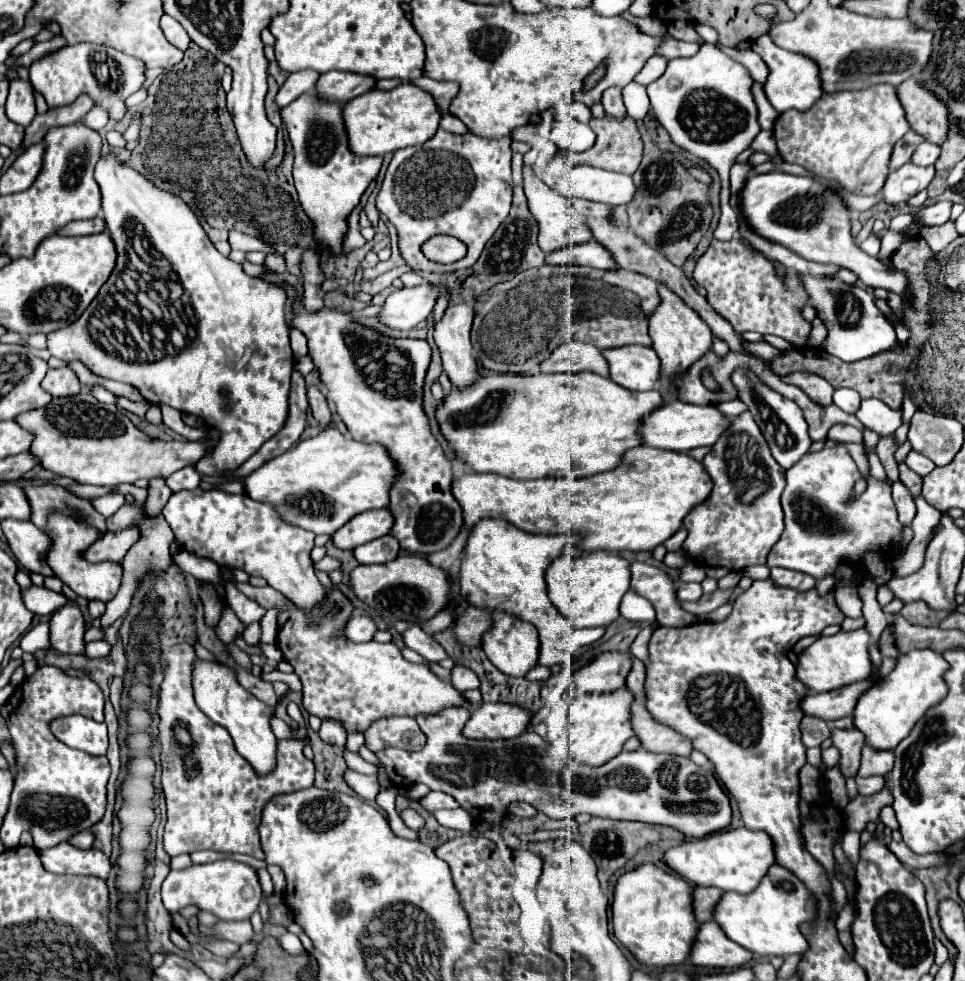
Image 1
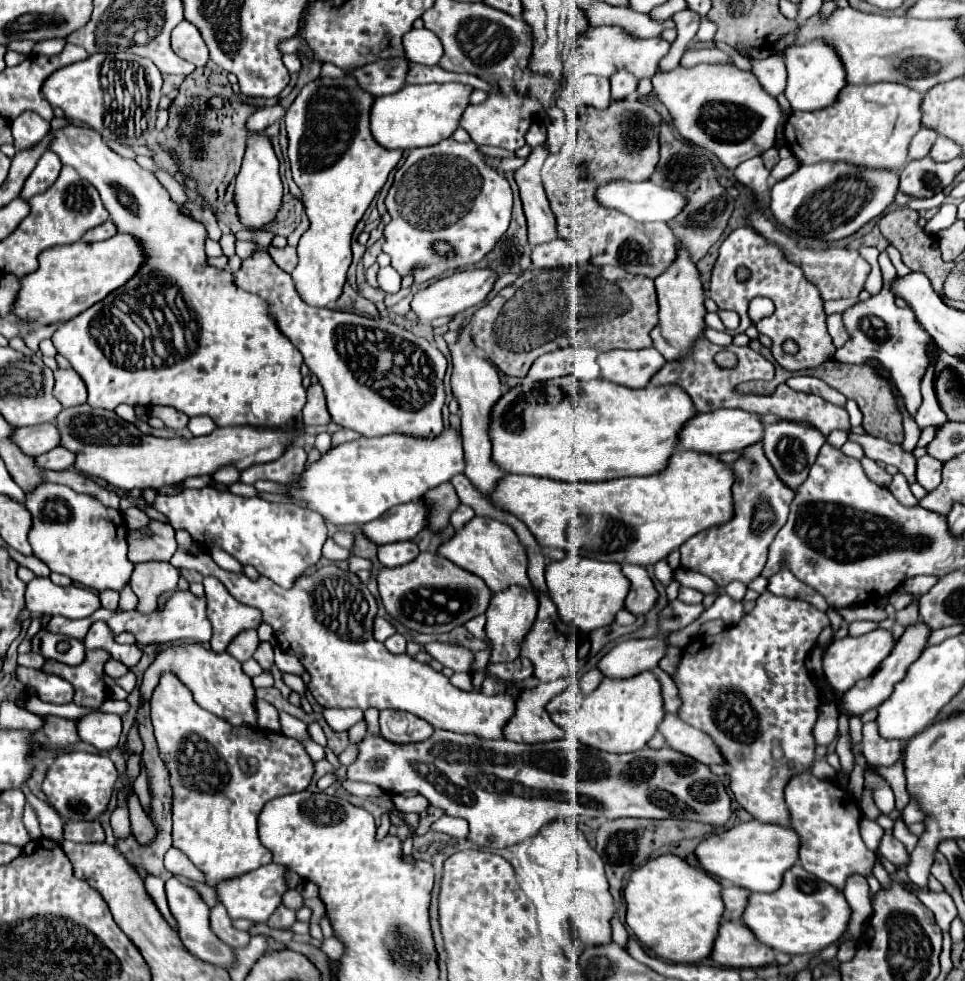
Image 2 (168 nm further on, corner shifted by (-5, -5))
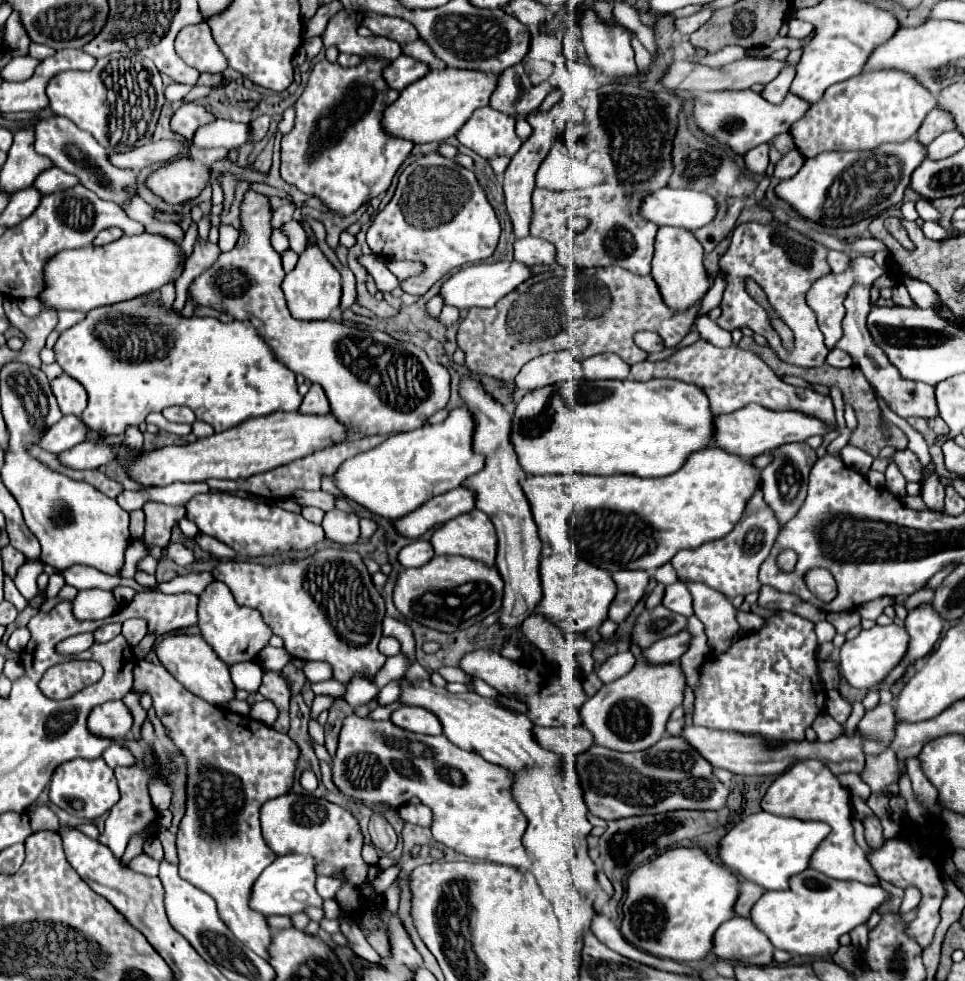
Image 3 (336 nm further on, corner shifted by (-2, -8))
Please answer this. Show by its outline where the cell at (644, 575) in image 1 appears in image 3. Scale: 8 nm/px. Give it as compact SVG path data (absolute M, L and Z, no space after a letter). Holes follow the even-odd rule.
M617 570L612 574L618 594L610 604L608 618L614 622L624 622L632 608L642 600L648 588L648 572L642 570Z

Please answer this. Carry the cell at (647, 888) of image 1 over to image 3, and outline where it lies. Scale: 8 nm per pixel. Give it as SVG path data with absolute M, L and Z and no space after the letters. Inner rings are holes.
M672 848L652 858L650 862L638 866L632 872L632 876L628 876L624 920L620 932L632 946L654 956L670 958L676 962L704 960L712 950L712 936L718 930L718 926L734 916L732 906L736 898L738 898L738 880L726 866L712 862L698 848Z

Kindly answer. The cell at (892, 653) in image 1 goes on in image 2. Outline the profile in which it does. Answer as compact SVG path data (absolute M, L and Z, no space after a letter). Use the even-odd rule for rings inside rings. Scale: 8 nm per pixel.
M917 599L911 605L907 605L905 609L897 611L895 613L895 621L901 623L901 625L913 625L915 621L919 621L919 605L917 605Z

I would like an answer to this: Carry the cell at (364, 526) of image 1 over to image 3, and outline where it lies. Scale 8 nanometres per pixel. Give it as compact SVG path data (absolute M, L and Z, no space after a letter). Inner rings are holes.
M454 488L452 492L444 492L444 496L436 496L436 500L428 500L424 506L416 508L408 516L394 520L394 530L410 540L420 538L426 530L436 524L444 524L464 512L474 508L474 496L466 488Z

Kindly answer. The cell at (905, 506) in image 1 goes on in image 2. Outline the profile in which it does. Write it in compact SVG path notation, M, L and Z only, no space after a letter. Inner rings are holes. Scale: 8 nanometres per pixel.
M901 473L893 475L893 483L889 485L889 489L891 489L891 493L893 493L903 505L917 505L917 499L913 497L907 479L905 479Z

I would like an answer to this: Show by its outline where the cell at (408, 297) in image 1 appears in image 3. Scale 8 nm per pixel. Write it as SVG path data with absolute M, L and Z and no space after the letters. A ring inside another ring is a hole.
M480 262L480 264L472 264L468 268L462 268L454 276L450 276L442 284L440 296L446 306L454 306L458 310L466 310L472 306L492 308L500 298L504 298L508 292L512 292L526 278L530 278L530 268L524 264L518 264L518 262Z

